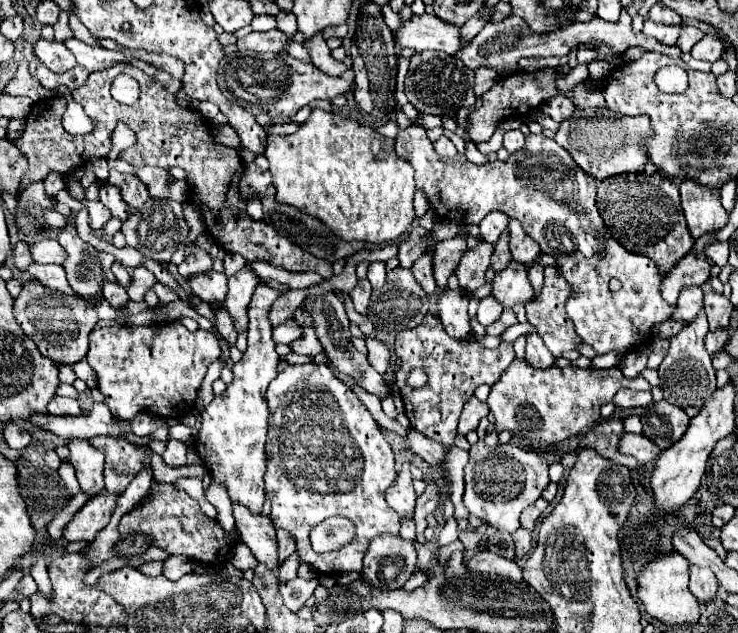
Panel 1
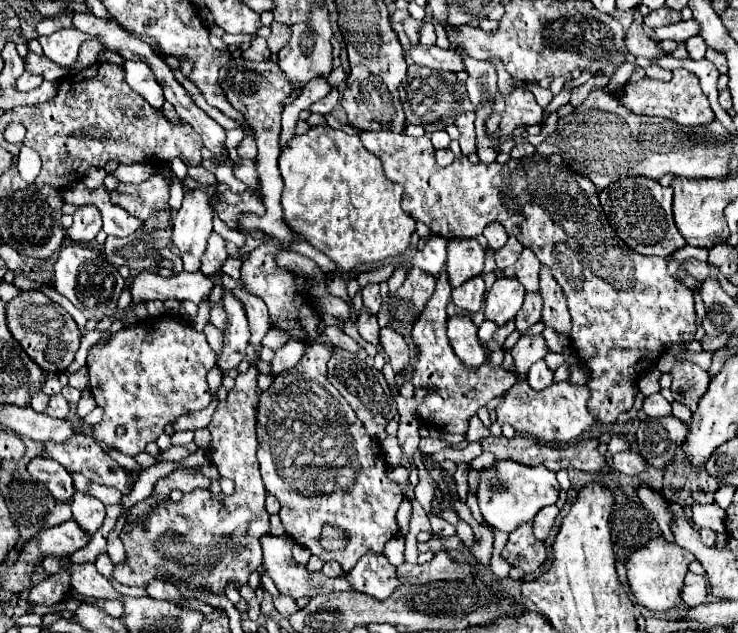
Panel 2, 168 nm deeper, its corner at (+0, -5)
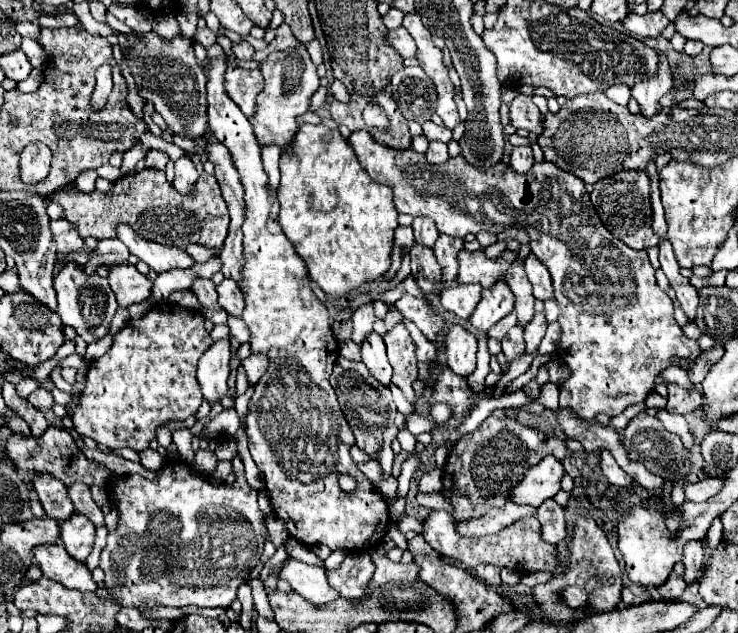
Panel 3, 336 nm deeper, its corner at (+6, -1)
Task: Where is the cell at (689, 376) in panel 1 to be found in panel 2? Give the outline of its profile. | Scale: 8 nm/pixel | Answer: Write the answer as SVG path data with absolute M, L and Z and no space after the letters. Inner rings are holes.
M676 360L676 364L670 370L670 376L672 376L670 390L674 400L686 404L694 412L698 400L708 392L710 384L708 372L690 360Z

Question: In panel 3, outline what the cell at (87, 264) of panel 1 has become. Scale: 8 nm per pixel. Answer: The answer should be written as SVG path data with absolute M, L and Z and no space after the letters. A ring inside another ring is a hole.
M66 264L56 274L54 288L58 294L58 316L60 316L62 324L72 326L76 330L76 334L84 338L86 344L92 344L92 342L96 342L108 334L118 304L116 304L114 292L110 290L106 278L100 278L100 276L90 278L82 272L80 266Z

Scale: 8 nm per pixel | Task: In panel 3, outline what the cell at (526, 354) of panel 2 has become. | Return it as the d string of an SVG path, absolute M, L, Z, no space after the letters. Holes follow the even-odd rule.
M534 314L532 322L530 322L530 324L526 326L526 330L524 330L524 342L526 342L526 350L528 350L528 352L534 352L534 350L538 348L540 340L542 340L544 334L546 334L546 326L548 326L546 316L544 316L544 314Z

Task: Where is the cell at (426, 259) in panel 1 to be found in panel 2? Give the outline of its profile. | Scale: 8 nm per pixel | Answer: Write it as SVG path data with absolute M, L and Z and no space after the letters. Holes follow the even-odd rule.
M434 236L420 252L414 254L412 264L430 276L438 278L440 270L444 268L446 262L446 240L442 236Z

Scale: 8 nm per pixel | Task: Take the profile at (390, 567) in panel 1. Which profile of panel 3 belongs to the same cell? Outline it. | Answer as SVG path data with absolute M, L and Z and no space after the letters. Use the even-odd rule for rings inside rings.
M348 554L336 570L326 570L328 582L344 598L362 598L366 584L374 574L374 562L370 554Z

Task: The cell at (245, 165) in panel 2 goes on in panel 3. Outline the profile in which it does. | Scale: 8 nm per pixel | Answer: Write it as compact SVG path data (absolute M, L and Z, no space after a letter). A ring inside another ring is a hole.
M220 54L210 60L208 64L208 124L214 130L216 138L228 146L232 152L232 160L240 172L242 186L246 190L246 222L242 226L244 230L244 260L246 266L242 270L242 282L240 290L244 292L244 314L242 320L250 328L250 350L252 354L266 354L270 358L268 370L260 378L260 382L254 386L254 396L250 400L250 412L246 416L246 434L248 434L248 448L252 454L252 460L256 462L258 470L262 472L266 490L270 494L272 508L278 518L286 522L288 534L302 542L304 546L314 544L326 544L332 550L368 550L374 544L378 544L386 532L388 532L388 504L382 498L380 492L376 492L370 484L370 480L358 470L356 462L352 460L348 448L354 444L354 434L348 430L348 422L340 410L340 404L336 400L336 392L330 386L330 374L334 368L334 362L338 358L338 340L332 334L330 328L330 314L328 308L316 298L316 294L310 288L308 270L302 258L298 258L292 242L282 234L282 228L278 224L278 200L276 194L270 194L270 188L266 186L266 172L260 160L260 146L254 142L254 132L248 122L248 118L242 114L242 110L232 102L224 88L224 74L226 74L226 54ZM272 400L282 400L276 408L270 406ZM294 400L308 400L308 404L298 406L290 404ZM350 474L358 480L358 488L352 494L346 494L338 488L338 476Z

